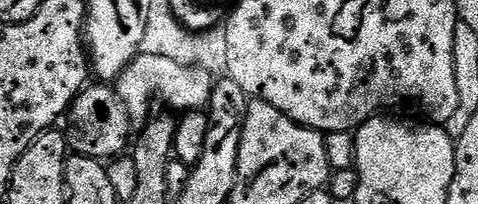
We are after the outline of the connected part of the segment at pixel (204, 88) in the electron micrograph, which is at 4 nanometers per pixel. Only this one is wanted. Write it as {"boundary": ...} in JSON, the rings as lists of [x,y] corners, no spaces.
{"boundary":[[[140,53],[121,71],[120,76],[115,81],[115,87],[119,98],[123,102],[123,106],[127,106],[127,114],[130,121],[134,125],[141,126],[144,125],[146,120],[150,119],[151,113],[154,111],[154,109],[152,110],[153,99],[156,96],[162,96],[171,107],[178,108],[178,113],[181,114],[204,109],[211,98],[215,83],[215,76],[212,76],[208,70],[210,69],[205,66],[189,67],[187,65],[180,65],[178,62],[168,58],[156,57],[155,54]]]}

